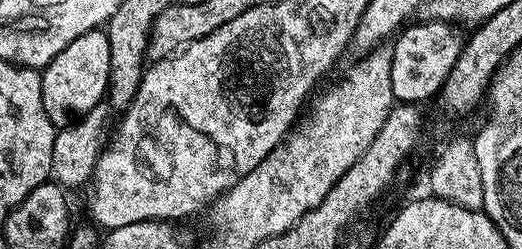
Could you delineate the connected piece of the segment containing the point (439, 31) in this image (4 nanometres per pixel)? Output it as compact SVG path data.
M421 19L418 25L413 24L406 24L392 42L391 91L397 103L422 103L428 97L436 98L461 54L463 37L450 22Z

